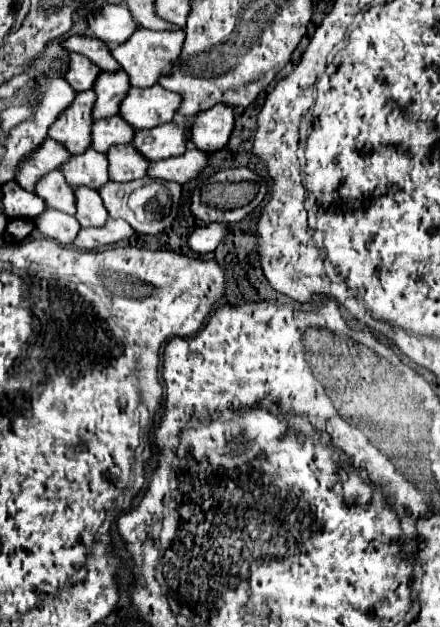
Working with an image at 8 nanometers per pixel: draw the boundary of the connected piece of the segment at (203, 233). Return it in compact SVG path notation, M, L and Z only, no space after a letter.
M211 222L207 226L197 228L191 234L189 246L197 254L207 254L207 252L213 252L217 248L217 244L223 238L227 238L227 234L229 234L229 226L227 224L223 224L223 222Z

